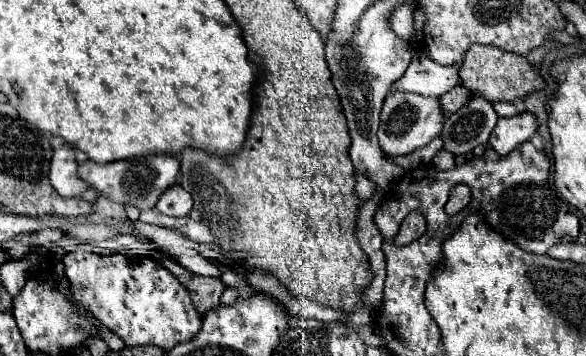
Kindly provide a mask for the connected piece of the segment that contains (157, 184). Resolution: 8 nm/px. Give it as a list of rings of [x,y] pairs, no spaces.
[[[148,155],[148,157],[124,159],[124,161],[106,163],[106,165],[86,161],[78,167],[78,177],[84,183],[88,183],[92,189],[96,189],[100,197],[106,197],[120,205],[134,205],[140,211],[150,211],[150,209],[154,209],[156,201],[160,199],[160,193],[164,193],[164,189],[176,185],[178,171],[180,171],[180,161],[176,157]]]

